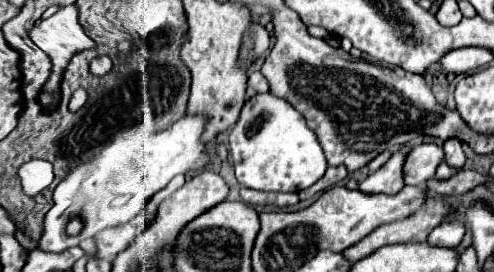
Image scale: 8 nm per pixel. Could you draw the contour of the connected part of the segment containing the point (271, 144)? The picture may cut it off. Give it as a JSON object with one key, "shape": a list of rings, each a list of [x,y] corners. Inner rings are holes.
{"shape":[[[270,93],[256,95],[242,107],[240,119],[230,133],[230,155],[238,183],[258,191],[298,193],[326,173],[326,157],[316,135],[306,129],[304,117],[284,99]]]}

